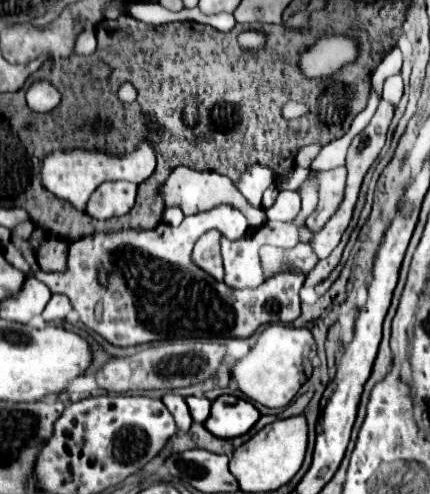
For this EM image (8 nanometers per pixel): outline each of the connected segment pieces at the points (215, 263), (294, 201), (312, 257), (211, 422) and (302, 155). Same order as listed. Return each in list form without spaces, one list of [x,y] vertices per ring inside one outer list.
[[[218,231],[204,233],[198,239],[198,243],[194,247],[194,253],[192,253],[194,263],[218,281],[222,281],[222,275],[224,275],[224,269],[220,265],[220,237],[222,235]]]
[[[282,191],[276,203],[266,209],[268,221],[296,221],[301,210],[301,197],[296,191]]]
[[[299,243],[293,250],[280,250],[272,246],[262,246],[259,257],[266,278],[282,271],[308,273],[316,265],[316,255],[308,244]]]
[[[220,395],[212,403],[212,413],[204,427],[216,437],[232,439],[248,433],[258,419],[260,413],[250,401],[234,395]]]
[[[312,144],[303,147],[296,155],[296,165],[304,168],[310,168],[310,163],[314,160],[316,155],[318,155],[320,149],[321,145],[319,144]]]

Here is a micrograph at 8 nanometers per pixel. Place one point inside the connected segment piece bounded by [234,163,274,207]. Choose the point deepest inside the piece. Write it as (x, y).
(253, 182)

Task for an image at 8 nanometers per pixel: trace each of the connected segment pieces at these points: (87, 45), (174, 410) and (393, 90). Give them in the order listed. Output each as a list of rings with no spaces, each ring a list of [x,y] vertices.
[[[82,31],[75,43],[75,54],[92,55],[97,48],[97,39],[94,31]]]
[[[166,393],[162,397],[162,403],[168,407],[168,411],[172,413],[176,425],[178,425],[178,431],[188,431],[190,425],[192,425],[192,417],[190,417],[190,411],[188,411],[188,405],[184,401],[184,397],[180,395],[174,395],[174,393]]]
[[[392,75],[384,81],[384,93],[382,97],[394,105],[398,105],[400,97],[402,97],[402,77],[400,75]]]

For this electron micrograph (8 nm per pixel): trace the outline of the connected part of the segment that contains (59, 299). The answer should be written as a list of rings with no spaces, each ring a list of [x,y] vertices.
[[[52,295],[48,305],[42,311],[42,317],[44,317],[44,321],[56,321],[58,323],[70,313],[70,309],[72,309],[72,305],[70,305],[66,295]]]

